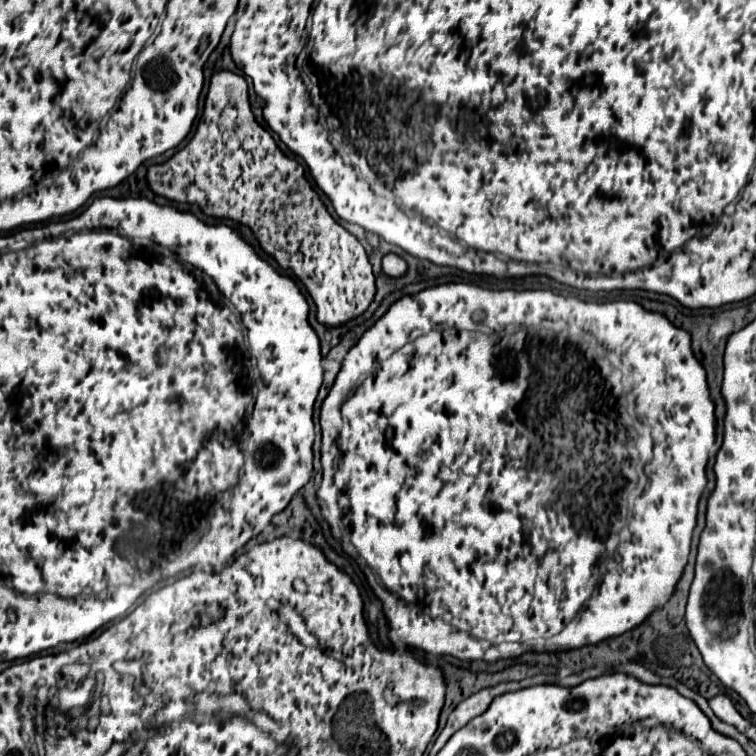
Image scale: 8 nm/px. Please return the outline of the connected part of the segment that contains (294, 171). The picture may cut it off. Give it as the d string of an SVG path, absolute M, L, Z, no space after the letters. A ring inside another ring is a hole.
M227 70L213 74L205 110L191 142L183 150L175 152L167 162L151 166L147 180L149 188L159 196L199 204L209 216L231 218L241 224L249 222L261 248L271 254L283 270L291 270L299 280L303 280L307 292L317 304L317 320L321 324L345 324L347 320L365 312L371 304L375 296L375 276L371 272L365 248L353 234L331 218L317 192L305 180L305 168L297 160L287 158L275 144L273 136L257 124L249 106L247 82L243 76Z

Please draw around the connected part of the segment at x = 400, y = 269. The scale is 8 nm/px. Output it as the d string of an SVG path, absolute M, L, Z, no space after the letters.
M385 254L383 256L383 272L387 276L397 278L397 276L403 276L405 270L407 270L407 262L403 258L399 258L397 254Z

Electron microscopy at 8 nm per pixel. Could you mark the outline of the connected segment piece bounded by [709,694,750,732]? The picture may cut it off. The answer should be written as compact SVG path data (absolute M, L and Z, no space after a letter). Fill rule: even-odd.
M723 694L713 696L713 698L709 700L709 706L711 706L711 710L715 712L715 716L717 716L719 720L735 726L739 732L745 732L750 725L749 721L735 710L735 706L731 704L731 700L729 700L727 696L723 696Z

